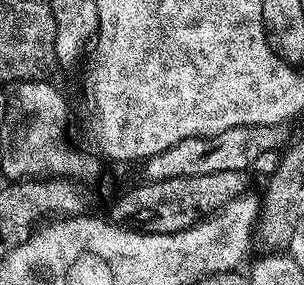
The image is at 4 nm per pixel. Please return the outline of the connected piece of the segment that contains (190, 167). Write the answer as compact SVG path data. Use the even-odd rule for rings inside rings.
M239 125L238 128L228 128L225 132L216 133L212 137L187 137L186 140L179 141L178 144L172 145L170 148L168 148L164 152L156 153L154 157L150 157L145 161L144 170L147 175L145 177L152 182L157 182L158 180L164 180L164 179L176 179L176 178L182 178L184 176L200 176L200 175L209 175L212 172L228 172L228 171L238 171L240 173L248 171L247 169L251 166L251 168L261 161L262 156L273 153L274 151L277 151L278 149L281 149L283 147L283 131L281 129L278 129L274 126L268 126L268 125Z

